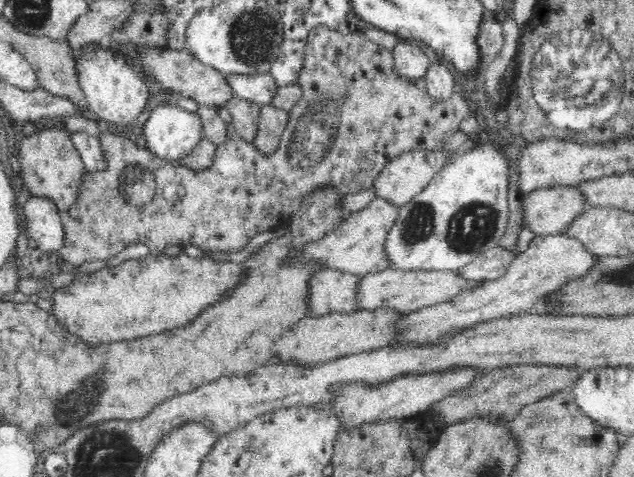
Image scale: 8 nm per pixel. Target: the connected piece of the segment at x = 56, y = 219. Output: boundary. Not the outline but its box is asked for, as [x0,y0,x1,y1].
[22,195,64,254]

